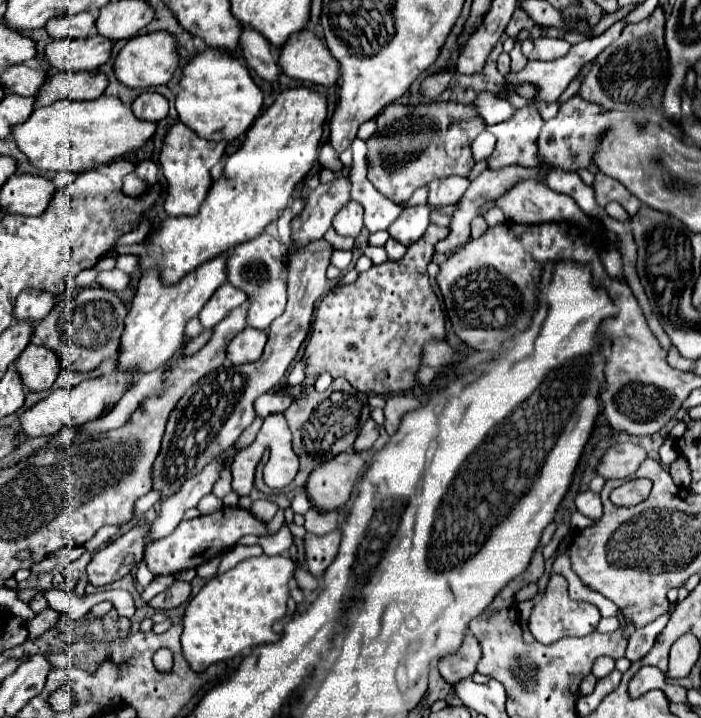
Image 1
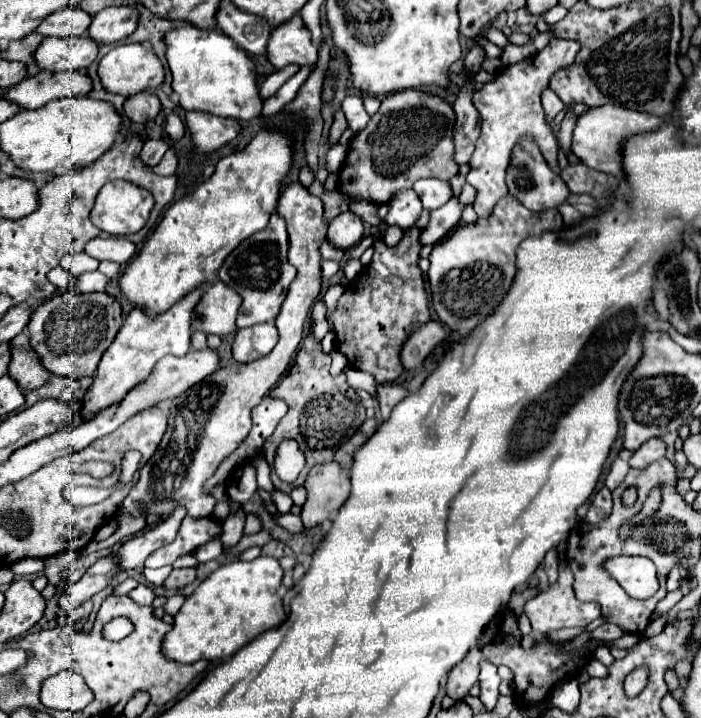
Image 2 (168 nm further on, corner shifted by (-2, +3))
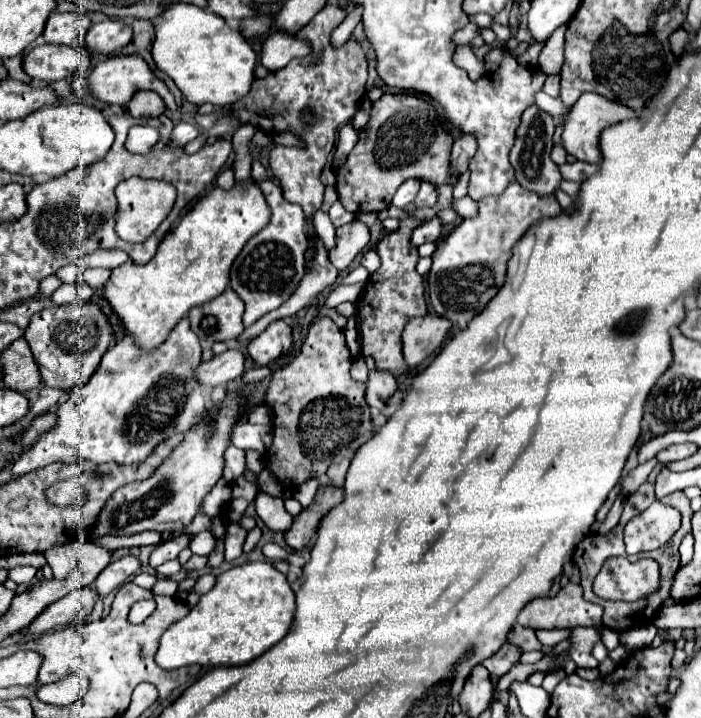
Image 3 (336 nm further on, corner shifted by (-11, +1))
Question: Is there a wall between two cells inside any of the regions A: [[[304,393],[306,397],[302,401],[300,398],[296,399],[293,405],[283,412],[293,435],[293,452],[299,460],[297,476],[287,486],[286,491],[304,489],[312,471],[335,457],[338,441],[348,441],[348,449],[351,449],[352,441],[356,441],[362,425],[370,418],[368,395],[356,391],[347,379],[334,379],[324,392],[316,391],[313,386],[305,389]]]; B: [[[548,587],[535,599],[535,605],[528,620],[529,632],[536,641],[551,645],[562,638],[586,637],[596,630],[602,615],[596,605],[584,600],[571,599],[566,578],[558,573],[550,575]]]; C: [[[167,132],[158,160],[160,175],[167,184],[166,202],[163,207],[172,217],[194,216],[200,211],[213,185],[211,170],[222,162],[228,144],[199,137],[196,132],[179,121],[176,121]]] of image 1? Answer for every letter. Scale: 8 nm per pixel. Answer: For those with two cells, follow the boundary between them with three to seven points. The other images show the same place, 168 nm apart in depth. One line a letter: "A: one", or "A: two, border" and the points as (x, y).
A: one
B: one
C: one

